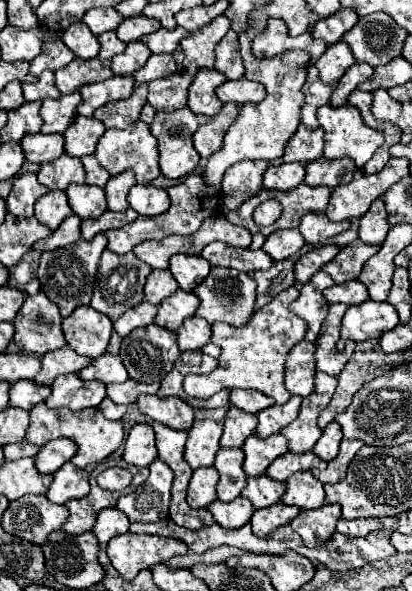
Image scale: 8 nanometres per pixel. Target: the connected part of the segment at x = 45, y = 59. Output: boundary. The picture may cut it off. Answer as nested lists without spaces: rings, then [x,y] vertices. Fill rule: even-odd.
[[[57,33],[57,39],[53,39],[51,43],[45,43],[43,53],[31,61],[31,75],[39,77],[45,69],[57,71],[73,59],[75,59],[73,51],[69,47],[65,47],[65,43],[59,39],[59,33]]]

